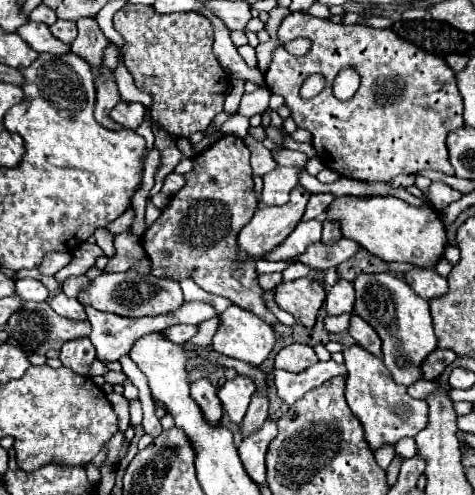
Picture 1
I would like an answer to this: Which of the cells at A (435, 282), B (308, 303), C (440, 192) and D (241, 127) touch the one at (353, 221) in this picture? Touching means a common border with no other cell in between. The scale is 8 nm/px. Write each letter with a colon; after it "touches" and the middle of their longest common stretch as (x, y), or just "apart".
A: touches (424, 267)
B: apart
C: touches (433, 208)
D: apart

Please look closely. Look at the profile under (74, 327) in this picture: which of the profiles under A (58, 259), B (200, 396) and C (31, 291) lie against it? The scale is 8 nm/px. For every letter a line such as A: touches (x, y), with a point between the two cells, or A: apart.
A: apart
B: apart
C: touches (35, 301)

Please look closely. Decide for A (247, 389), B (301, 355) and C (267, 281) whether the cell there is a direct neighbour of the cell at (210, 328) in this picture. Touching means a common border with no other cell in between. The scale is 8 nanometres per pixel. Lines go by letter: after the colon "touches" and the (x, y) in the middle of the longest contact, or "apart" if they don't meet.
A: apart
B: apart
C: apart

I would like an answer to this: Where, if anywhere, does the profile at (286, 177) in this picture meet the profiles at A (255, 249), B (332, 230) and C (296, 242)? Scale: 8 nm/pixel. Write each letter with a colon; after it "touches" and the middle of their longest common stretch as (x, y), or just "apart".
A: touches (287, 199)
B: apart
C: apart

